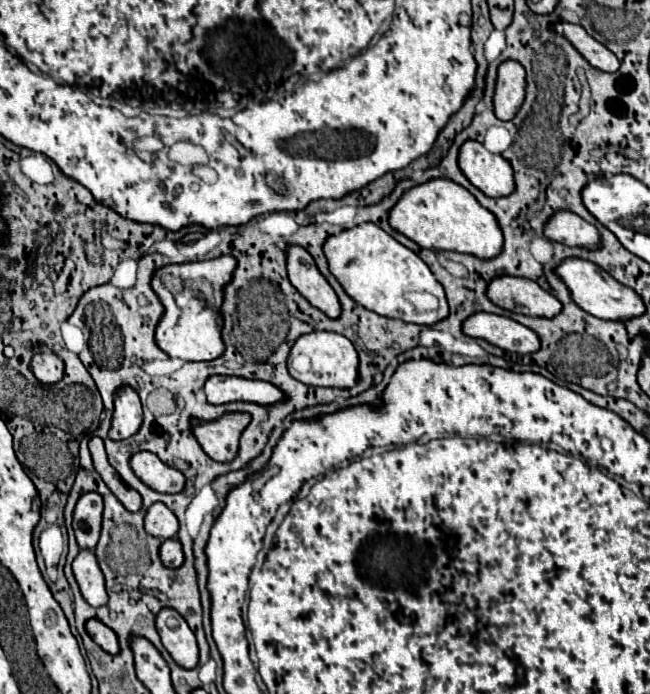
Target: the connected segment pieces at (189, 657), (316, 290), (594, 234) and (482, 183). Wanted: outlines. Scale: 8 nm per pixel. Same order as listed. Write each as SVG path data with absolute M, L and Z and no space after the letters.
M163 608L157 614L157 632L161 636L165 650L181 668L191 670L199 664L197 638L179 612L171 608Z
M289 246L287 250L287 270L291 284L321 312L329 318L341 316L341 302L335 290L329 286L325 276L317 270L313 256L301 246Z
M561 210L551 216L551 220L545 226L545 236L551 242L561 242L567 246L579 246L579 248L601 248L601 236L599 230L585 222L581 216Z
M467 140L459 150L459 166L473 186L491 198L513 194L513 168L497 154L491 154L475 140Z

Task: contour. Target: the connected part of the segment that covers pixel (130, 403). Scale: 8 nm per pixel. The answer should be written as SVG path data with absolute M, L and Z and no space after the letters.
M121 388L115 394L115 414L113 414L113 424L109 430L111 440L125 440L141 428L143 420L143 410L139 396L135 394L133 388Z

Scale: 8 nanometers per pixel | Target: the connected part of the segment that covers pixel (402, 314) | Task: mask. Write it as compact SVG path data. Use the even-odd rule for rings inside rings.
M359 224L349 230L343 230L341 234L329 236L325 242L325 256L329 260L331 272L341 282L345 292L367 310L421 326L437 324L449 316L445 290L435 280L429 266L415 252L399 244L375 224ZM405 292L429 292L439 300L439 306L435 310L417 312L415 306L405 300Z

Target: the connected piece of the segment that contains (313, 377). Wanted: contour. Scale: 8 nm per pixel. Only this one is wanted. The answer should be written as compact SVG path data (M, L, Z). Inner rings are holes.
M311 332L301 336L295 346L291 348L289 360L287 360L289 372L295 380L303 382L303 384L311 384L311 386L327 386L327 388L353 388L359 380L359 356L355 346L341 334L337 332ZM305 354L311 360L311 368L309 372L297 372L293 368L293 358Z

